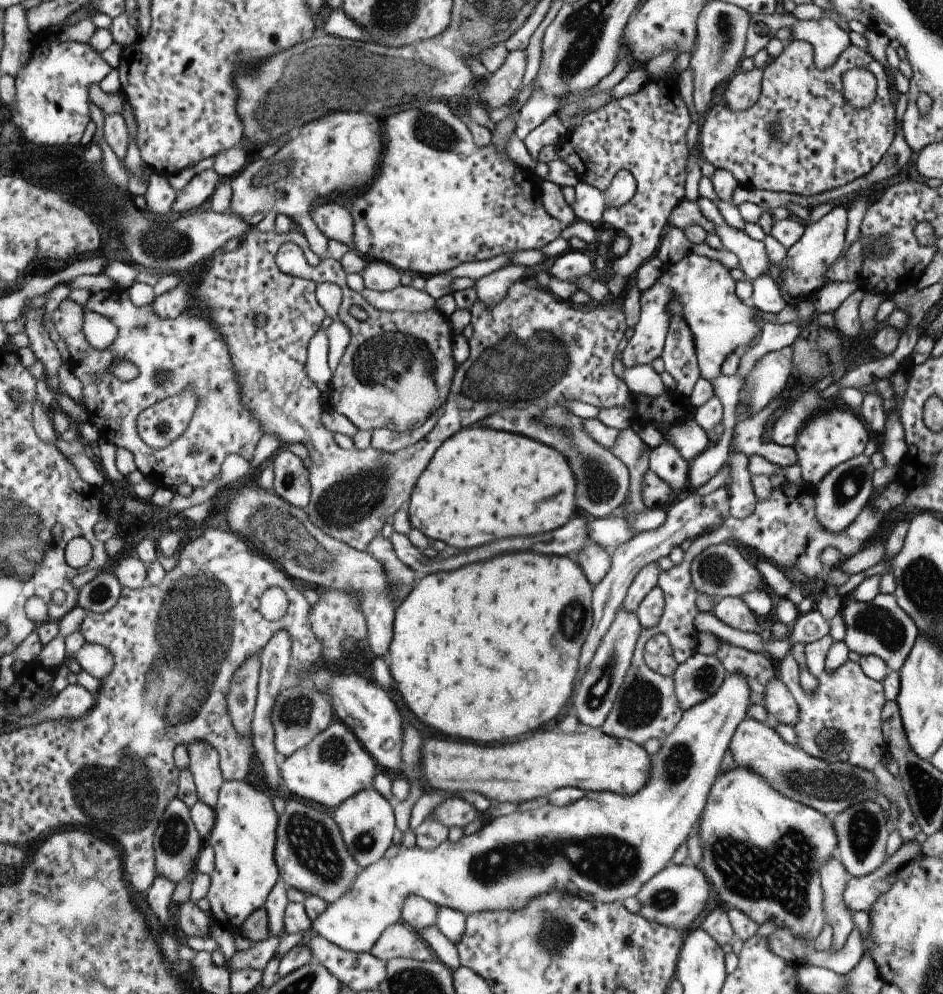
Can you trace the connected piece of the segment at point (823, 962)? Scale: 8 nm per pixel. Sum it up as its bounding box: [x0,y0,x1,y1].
[801,928,863,976]

